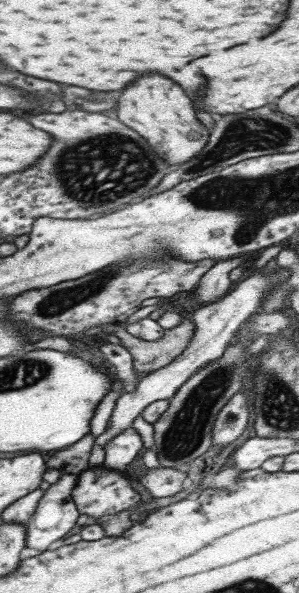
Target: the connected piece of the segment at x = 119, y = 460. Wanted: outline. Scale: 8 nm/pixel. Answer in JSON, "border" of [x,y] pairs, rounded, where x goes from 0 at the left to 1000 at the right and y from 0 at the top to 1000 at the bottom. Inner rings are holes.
{"border":[[[441,720],[401,725],[348,752],[341,786],[411,796],[472,759],[472,749],[465,732]]]}

